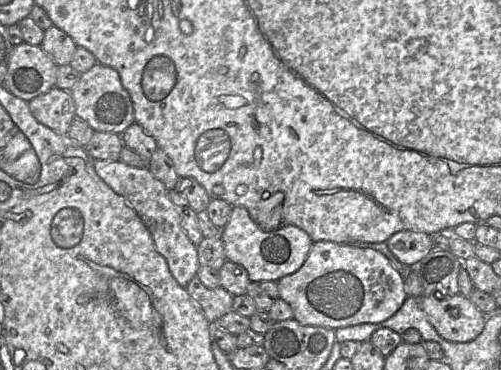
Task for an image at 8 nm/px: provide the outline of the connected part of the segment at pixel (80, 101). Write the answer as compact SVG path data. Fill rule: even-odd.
M97 62L81 74L79 81L69 92L75 103L76 118L85 121L94 131L122 134L135 122L129 93L124 88L118 72L110 66Z

